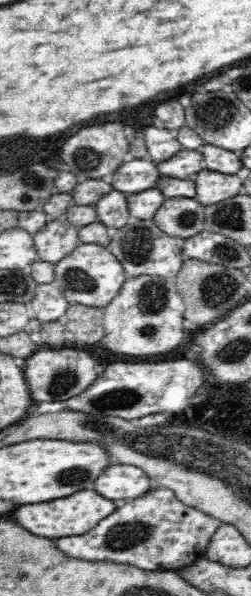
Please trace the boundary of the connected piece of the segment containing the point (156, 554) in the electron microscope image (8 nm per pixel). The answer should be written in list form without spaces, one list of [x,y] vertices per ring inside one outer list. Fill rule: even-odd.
[[[153,488],[136,499],[127,500],[124,506],[116,508],[113,514],[106,516],[95,528],[86,534],[61,538],[56,545],[67,555],[83,560],[112,560],[119,564],[131,564],[137,568],[150,571],[178,571],[190,567],[206,554],[208,542],[222,525],[219,519],[213,518],[196,508],[183,504],[171,489]]]

